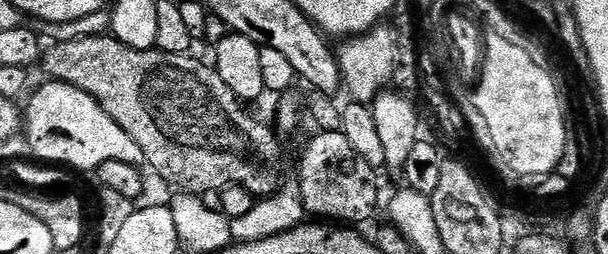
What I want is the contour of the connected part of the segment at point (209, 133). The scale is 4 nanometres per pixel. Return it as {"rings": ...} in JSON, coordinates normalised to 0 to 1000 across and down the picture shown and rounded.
{"rings":[[[171,138],[118,154],[115,165],[86,165],[69,205],[64,272],[69,272],[76,307],[122,335],[130,358],[137,358],[156,386],[169,421],[169,437],[176,437],[176,453],[183,453],[183,469],[189,469],[189,484],[196,484],[196,500],[202,500],[202,516],[209,516],[209,531],[215,531],[215,547],[225,567],[235,634],[238,618],[240,642],[275,724],[286,728],[291,744],[299,744],[296,752],[299,764],[339,768],[337,760],[350,756],[355,764],[359,752],[368,752],[378,732],[396,732],[413,760],[418,780],[431,783],[447,772],[465,728],[465,705],[462,705],[462,571],[456,559],[454,531],[433,480],[421,476],[403,433],[408,425],[390,394],[390,382],[380,358],[380,343],[373,343],[373,327],[367,327],[367,311],[360,311],[355,268],[349,252],[336,256],[334,244],[322,240],[317,217],[281,217],[280,209],[270,209],[266,193],[257,185],[245,197],[224,197],[222,185],[206,181],[204,169],[192,161],[192,150],[184,138]]]}

